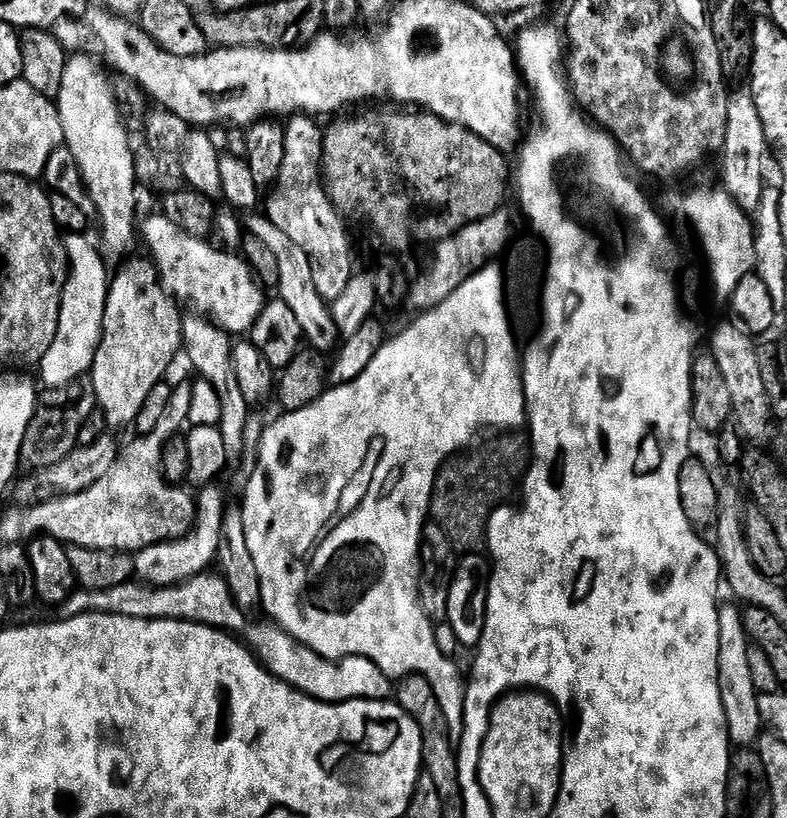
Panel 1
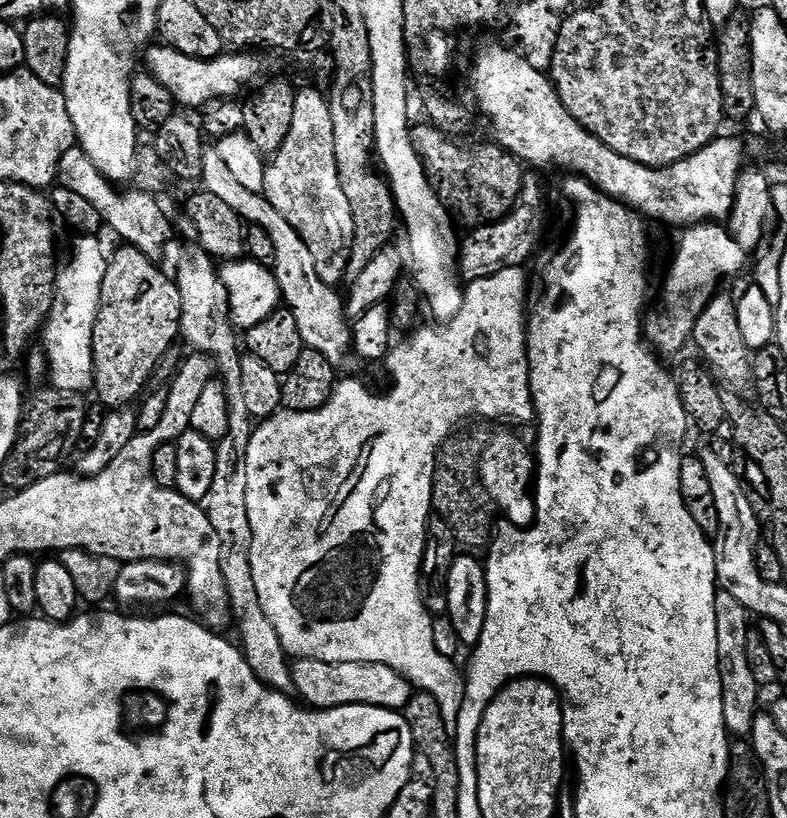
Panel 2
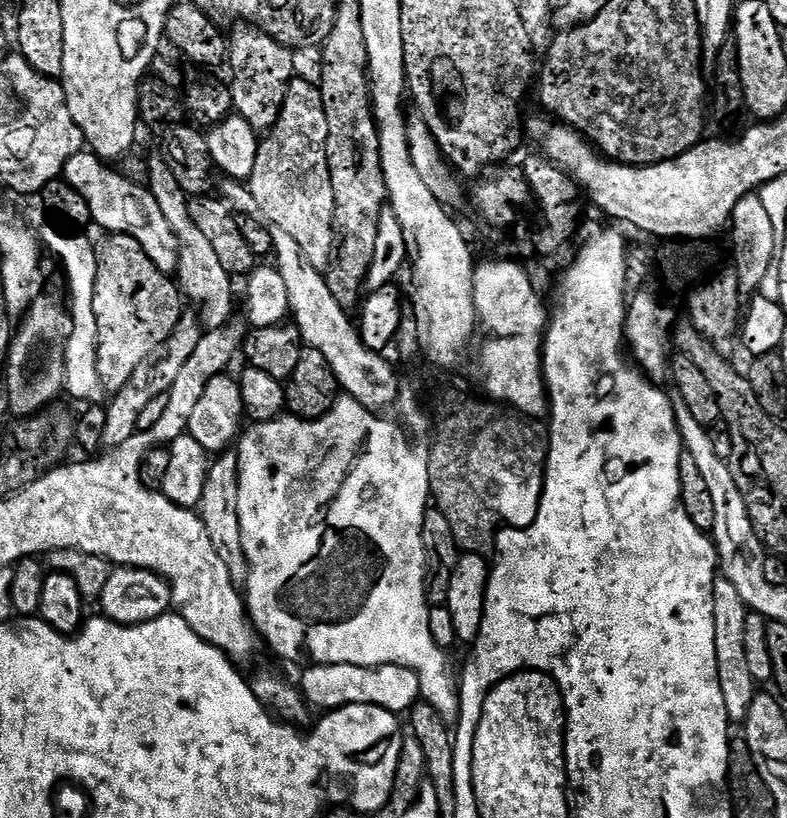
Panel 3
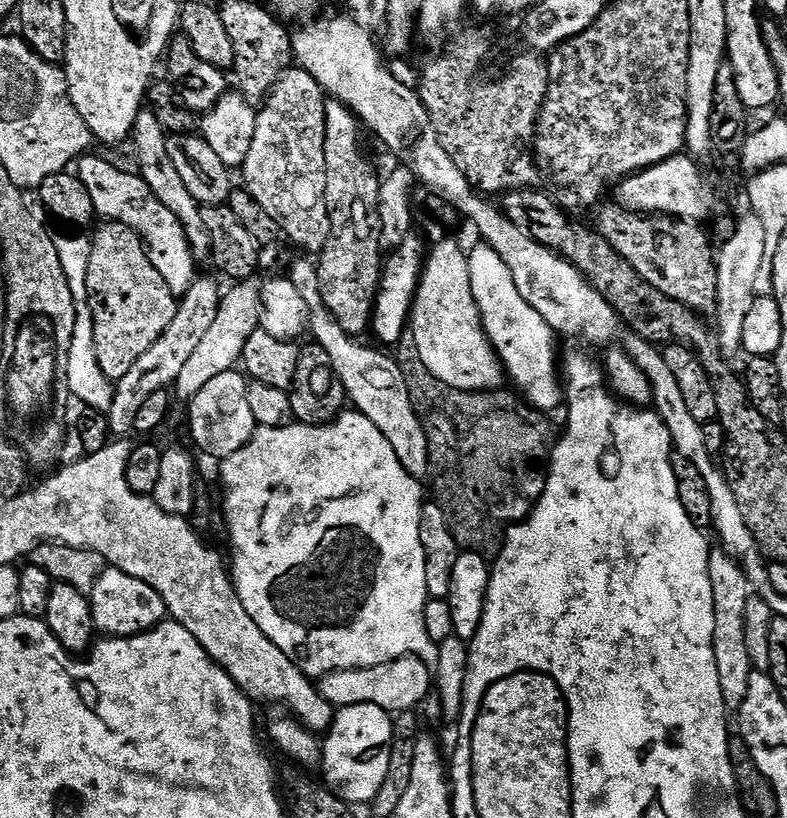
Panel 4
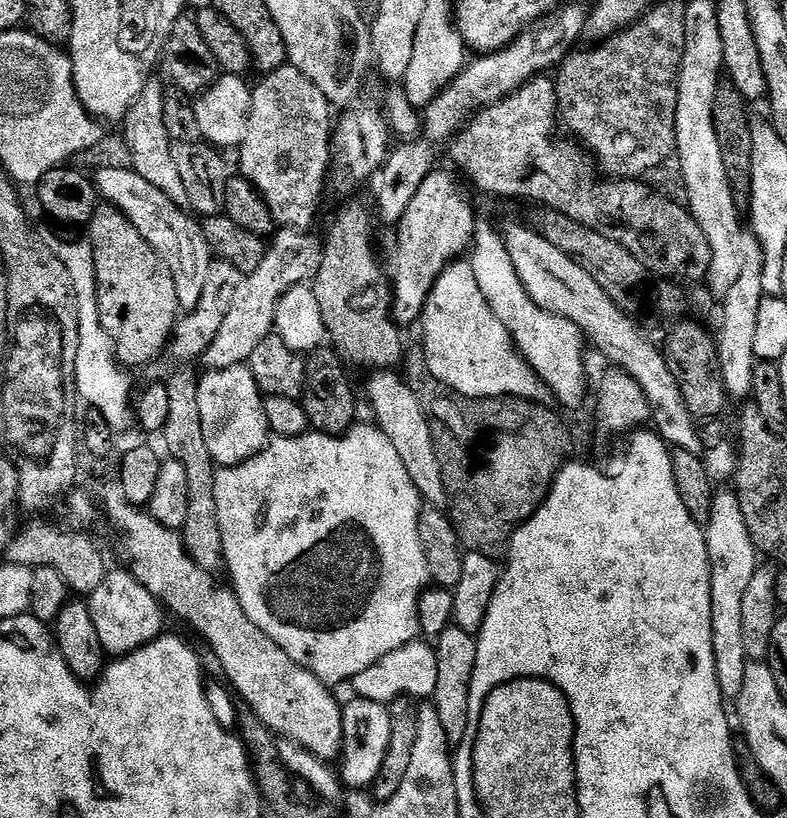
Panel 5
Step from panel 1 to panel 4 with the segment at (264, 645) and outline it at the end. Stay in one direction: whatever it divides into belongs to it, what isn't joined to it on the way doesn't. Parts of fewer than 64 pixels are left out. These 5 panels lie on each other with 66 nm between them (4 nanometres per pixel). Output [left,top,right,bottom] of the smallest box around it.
[318,656,434,714]

